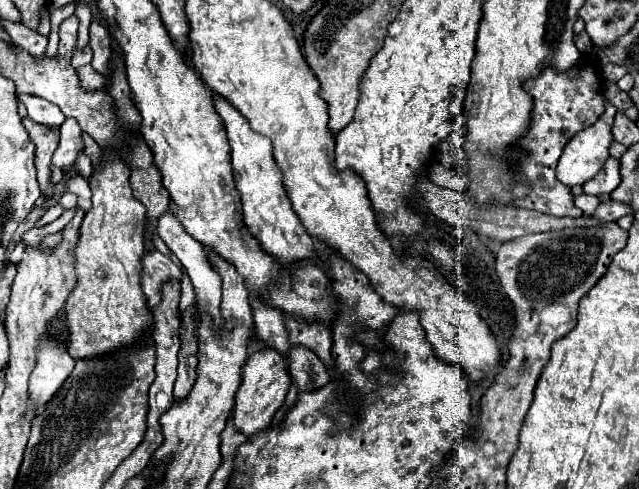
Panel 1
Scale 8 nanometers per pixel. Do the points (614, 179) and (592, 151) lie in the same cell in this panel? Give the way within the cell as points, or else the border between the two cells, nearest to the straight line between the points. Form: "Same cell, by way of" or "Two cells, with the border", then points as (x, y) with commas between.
Two cells, with the border (583, 185), (588, 180), (593, 180), (594, 176), (601, 172), (609, 157)

